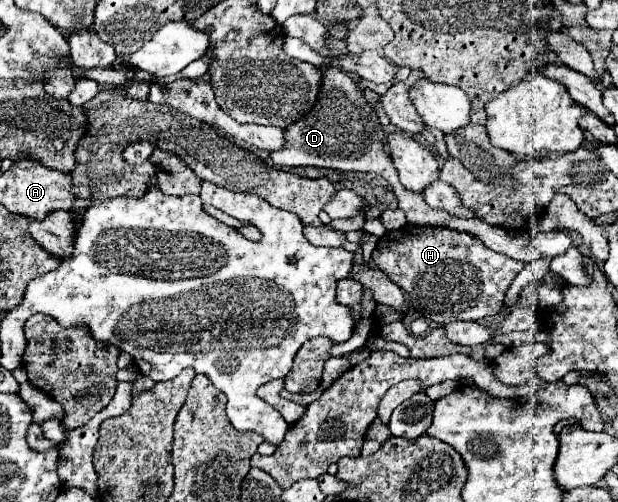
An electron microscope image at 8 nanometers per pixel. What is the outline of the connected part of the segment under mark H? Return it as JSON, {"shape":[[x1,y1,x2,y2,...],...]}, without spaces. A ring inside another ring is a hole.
{"shape":[[413,227,385,233,373,249,373,263,409,297,409,305,437,325,449,321,481,321,497,315,509,283,525,263,485,247,469,233,447,227]]}

